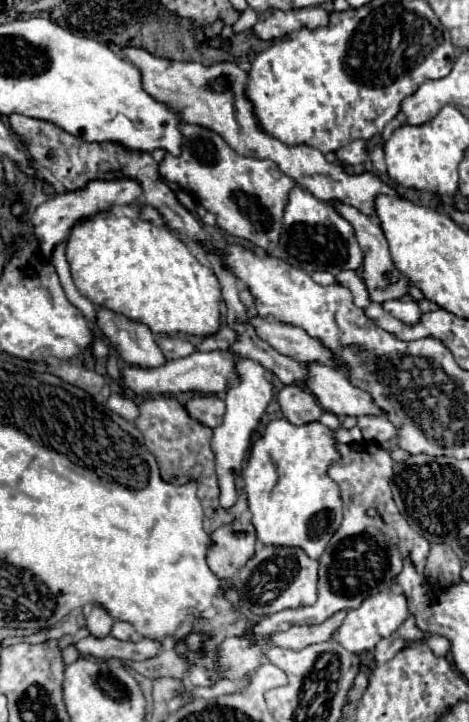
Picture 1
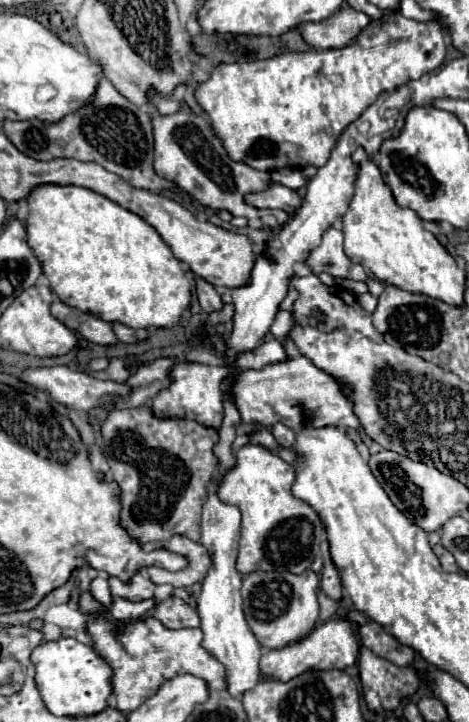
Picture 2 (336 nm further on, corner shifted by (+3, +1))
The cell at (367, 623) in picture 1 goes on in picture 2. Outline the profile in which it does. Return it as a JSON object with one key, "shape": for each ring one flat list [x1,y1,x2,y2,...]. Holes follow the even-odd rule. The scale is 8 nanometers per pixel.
{"shape":[[328,621,320,627,316,627,308,637,286,645,284,649,272,649,272,651,264,651,262,659,260,659,260,673,270,679,276,681,290,681,306,671,330,671,330,669,344,669,356,663,358,659,358,637,352,631,348,621]]}

